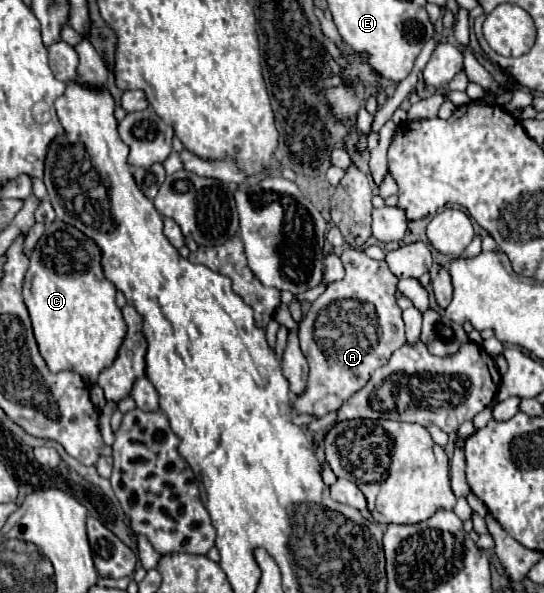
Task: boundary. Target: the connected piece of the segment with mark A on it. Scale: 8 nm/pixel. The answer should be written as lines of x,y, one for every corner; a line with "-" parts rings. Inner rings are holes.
347,248
341,254
345,266
345,278
329,284
325,294
321,294
311,306
309,312
299,322
299,346
309,362
309,390
295,400
297,414
315,414
325,416
327,412
339,410
341,404
357,394
371,378
371,374
385,366
391,354
405,344
405,326
401,318
401,308
395,302
397,276
387,268
385,260
373,260
363,250

